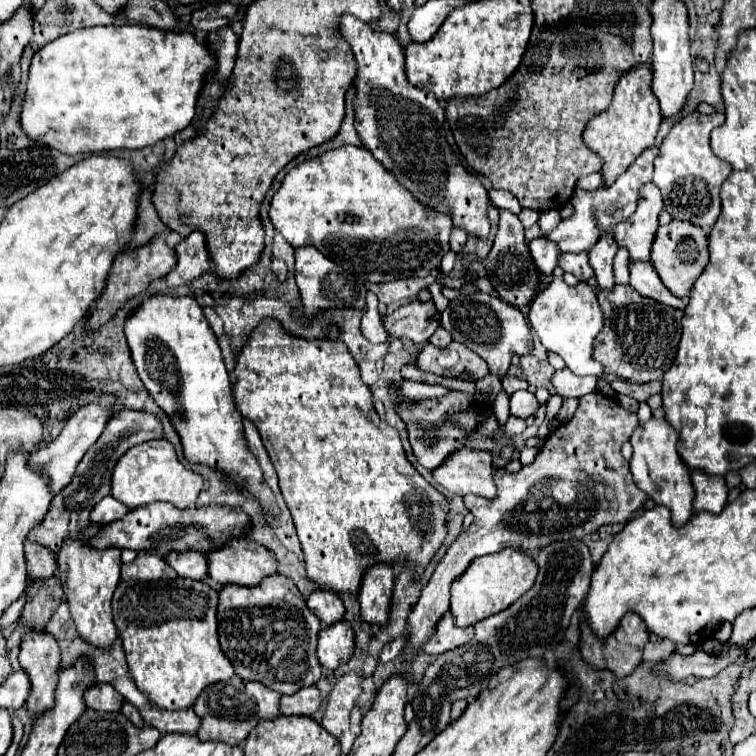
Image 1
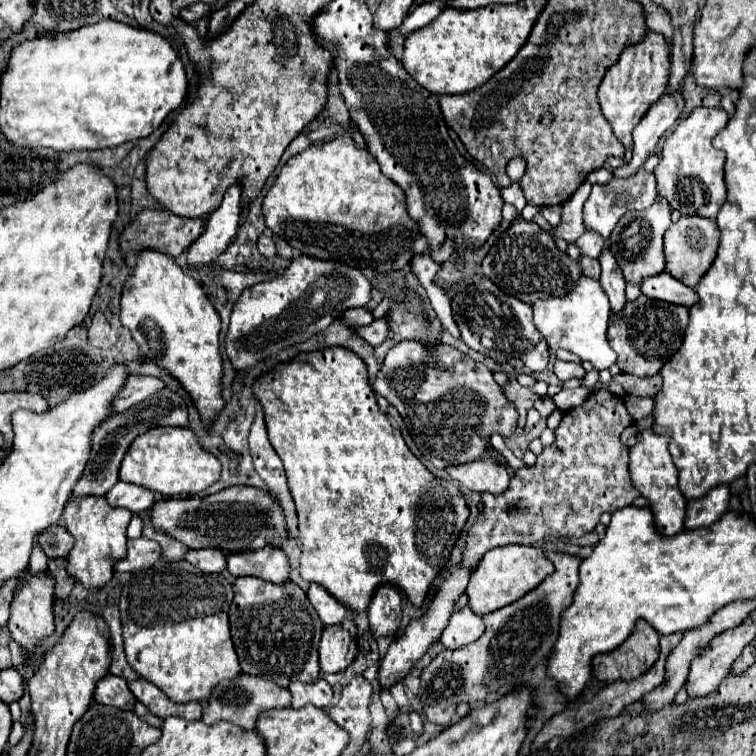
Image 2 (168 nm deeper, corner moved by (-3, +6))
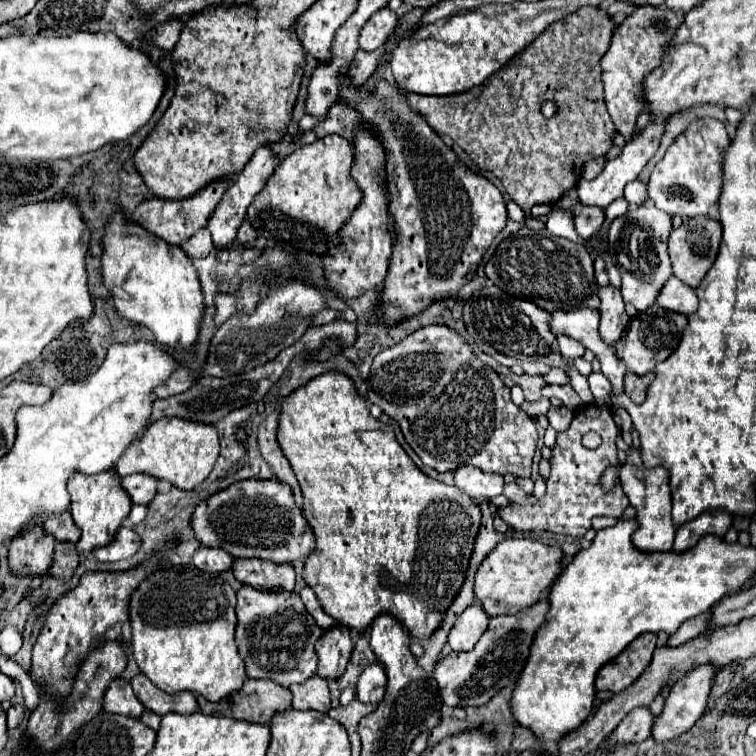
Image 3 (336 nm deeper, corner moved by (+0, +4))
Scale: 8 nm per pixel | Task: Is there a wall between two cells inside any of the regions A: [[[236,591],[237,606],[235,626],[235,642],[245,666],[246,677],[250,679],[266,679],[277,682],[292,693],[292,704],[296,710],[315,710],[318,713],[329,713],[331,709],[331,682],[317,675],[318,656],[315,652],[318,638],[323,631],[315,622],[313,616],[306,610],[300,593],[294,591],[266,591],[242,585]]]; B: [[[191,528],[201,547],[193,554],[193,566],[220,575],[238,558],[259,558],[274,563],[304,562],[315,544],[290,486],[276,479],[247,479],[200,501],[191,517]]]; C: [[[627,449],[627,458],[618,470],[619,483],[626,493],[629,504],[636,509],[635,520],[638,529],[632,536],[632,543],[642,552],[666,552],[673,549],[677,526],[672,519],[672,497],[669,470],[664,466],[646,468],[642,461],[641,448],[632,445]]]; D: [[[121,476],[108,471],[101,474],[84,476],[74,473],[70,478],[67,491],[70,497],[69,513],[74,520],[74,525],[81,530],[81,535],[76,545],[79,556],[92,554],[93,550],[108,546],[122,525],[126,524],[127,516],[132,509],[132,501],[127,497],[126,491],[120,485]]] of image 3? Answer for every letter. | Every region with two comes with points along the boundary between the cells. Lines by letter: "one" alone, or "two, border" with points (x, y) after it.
A: two, border (316, 675), (302, 682), (288, 687)
B: two, border (201, 546), (219, 547), (224, 549), (234, 559)
C: one
D: one

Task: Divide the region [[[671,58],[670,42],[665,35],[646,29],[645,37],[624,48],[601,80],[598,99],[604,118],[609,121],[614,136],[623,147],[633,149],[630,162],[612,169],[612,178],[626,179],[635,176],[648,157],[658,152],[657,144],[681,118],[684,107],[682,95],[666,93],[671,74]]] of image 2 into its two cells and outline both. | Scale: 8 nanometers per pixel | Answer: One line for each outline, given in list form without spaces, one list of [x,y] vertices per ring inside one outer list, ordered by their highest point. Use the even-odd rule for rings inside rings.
[[[646,29],[645,37],[624,48],[615,63],[605,72],[601,85],[598,88],[598,99],[603,111],[604,118],[609,121],[614,136],[623,144],[625,149],[633,147],[632,133],[641,118],[647,114],[654,102],[666,93],[669,77],[671,74],[671,47],[664,34]]]
[[[665,93],[652,104],[647,114],[633,129],[633,156],[624,166],[612,169],[612,178],[626,179],[635,176],[651,154],[658,152],[657,144],[671,132],[681,118],[684,107],[682,95]]]

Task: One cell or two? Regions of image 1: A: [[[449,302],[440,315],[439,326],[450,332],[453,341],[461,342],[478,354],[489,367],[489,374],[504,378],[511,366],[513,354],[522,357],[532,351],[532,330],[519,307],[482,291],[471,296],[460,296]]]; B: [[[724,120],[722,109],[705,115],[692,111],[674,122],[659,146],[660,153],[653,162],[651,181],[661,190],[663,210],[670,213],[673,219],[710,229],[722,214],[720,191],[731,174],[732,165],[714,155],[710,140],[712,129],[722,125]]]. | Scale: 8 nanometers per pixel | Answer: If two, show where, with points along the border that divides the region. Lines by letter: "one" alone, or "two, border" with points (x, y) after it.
A: one
B: one

